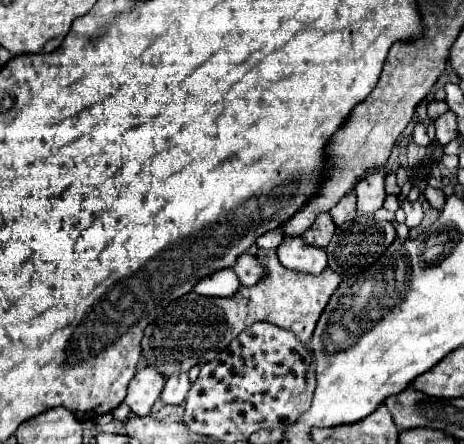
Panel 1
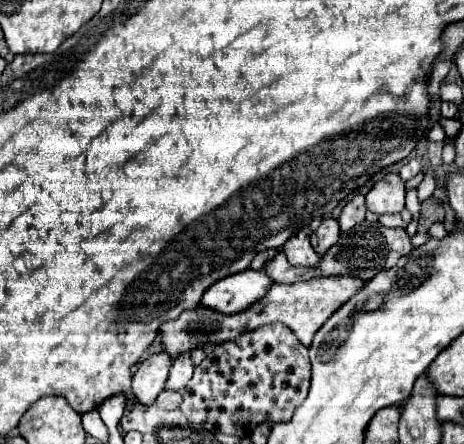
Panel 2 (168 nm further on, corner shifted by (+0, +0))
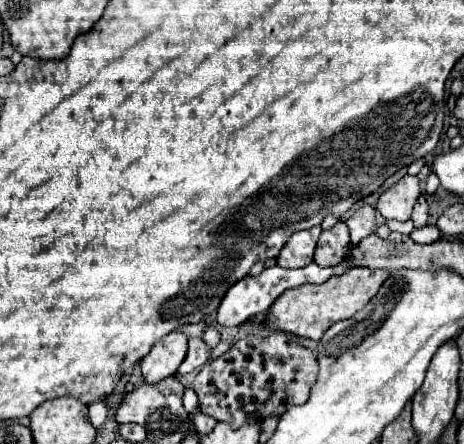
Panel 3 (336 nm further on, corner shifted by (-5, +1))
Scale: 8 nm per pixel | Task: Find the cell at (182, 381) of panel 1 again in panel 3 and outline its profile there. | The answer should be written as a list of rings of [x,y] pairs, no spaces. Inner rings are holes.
[[[190,338],[188,354],[178,368],[178,374],[184,376],[184,374],[190,374],[190,372],[196,372],[200,366],[204,366],[210,360],[210,356],[212,356],[212,350],[202,338]]]

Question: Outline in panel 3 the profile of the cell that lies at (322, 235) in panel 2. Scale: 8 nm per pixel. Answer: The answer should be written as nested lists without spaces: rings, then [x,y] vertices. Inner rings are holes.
[[[338,222],[334,228],[324,230],[320,234],[320,242],[316,246],[314,262],[318,266],[336,266],[346,258],[350,252],[350,238],[348,238],[348,228],[344,222]]]

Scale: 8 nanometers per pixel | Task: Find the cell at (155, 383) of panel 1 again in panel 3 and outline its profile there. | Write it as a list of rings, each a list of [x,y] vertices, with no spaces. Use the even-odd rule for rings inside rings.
[[[174,330],[166,334],[166,338],[154,342],[150,352],[140,360],[144,380],[148,384],[156,384],[172,376],[182,364],[186,350],[188,350],[188,336],[180,330]]]

